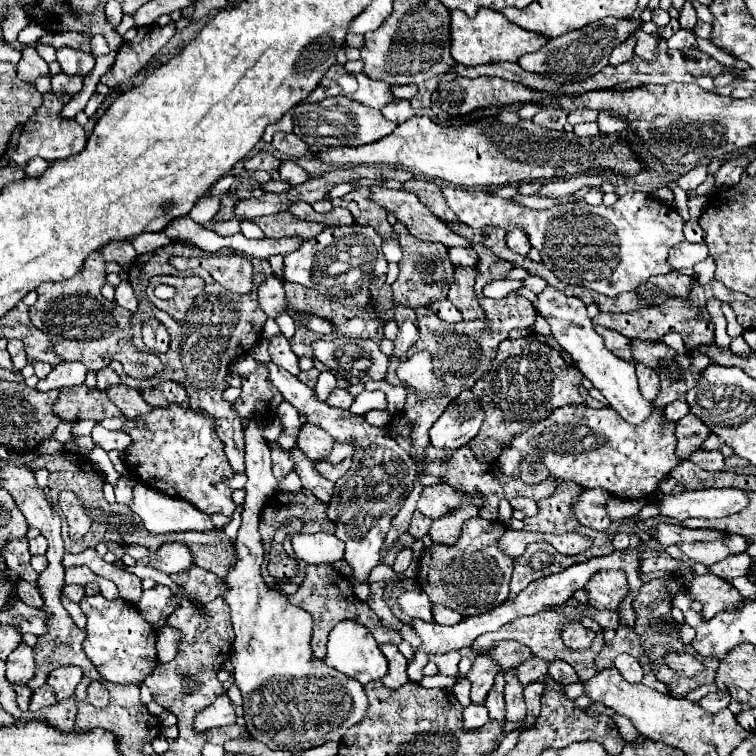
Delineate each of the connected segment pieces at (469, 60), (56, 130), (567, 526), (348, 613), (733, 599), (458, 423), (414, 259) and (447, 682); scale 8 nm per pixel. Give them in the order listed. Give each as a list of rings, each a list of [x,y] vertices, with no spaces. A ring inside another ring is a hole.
[[[481,8],[475,18],[469,18],[459,10],[451,12],[451,56],[459,64],[483,66],[495,62],[517,62],[523,54],[537,52],[547,44],[547,36],[535,36],[535,32],[527,32],[511,24],[501,12]]]
[[[49,92],[49,94],[43,94],[43,102],[41,106],[35,110],[35,114],[25,122],[23,126],[23,132],[21,132],[21,138],[17,142],[17,148],[11,150],[7,154],[7,158],[19,166],[25,166],[31,158],[35,156],[41,156],[45,158],[47,162],[53,162],[53,160],[63,160],[63,158],[69,158],[71,154],[77,154],[85,148],[85,142],[87,142],[87,134],[83,130],[81,124],[75,122],[75,118],[63,118],[61,116],[61,110],[63,106],[71,100],[71,96],[67,96],[65,92]]]
[[[561,482],[555,488],[555,494],[537,502],[539,512],[531,518],[523,518],[525,530],[567,534],[579,528],[579,522],[571,514],[571,504],[579,496],[581,488],[575,482]]]
[[[321,564],[321,566],[309,566],[309,578],[305,578],[297,590],[297,594],[293,594],[293,600],[291,600],[295,606],[307,610],[311,616],[313,616],[313,640],[311,640],[311,648],[313,648],[313,654],[317,658],[325,658],[325,644],[327,644],[327,636],[329,632],[333,630],[333,626],[341,620],[357,620],[359,624],[363,624],[377,640],[377,644],[385,644],[385,642],[391,642],[391,644],[399,644],[401,642],[401,634],[391,630],[391,628],[385,628],[381,624],[381,620],[377,618],[377,614],[363,602],[357,600],[357,596],[353,594],[351,590],[351,584],[347,582],[345,576],[333,572],[327,564]]]
[[[711,572],[703,576],[695,574],[687,590],[693,600],[703,604],[703,618],[707,620],[723,610],[735,608],[735,604],[743,600],[743,596],[739,596],[739,592],[735,592],[735,588],[729,582]]]
[[[463,390],[431,426],[431,444],[441,450],[457,450],[479,432],[481,422],[479,398],[471,390]]]
[[[397,222],[393,226],[393,230],[399,236],[399,244],[401,244],[401,250],[403,250],[403,260],[399,262],[401,272],[399,272],[399,278],[391,286],[395,304],[419,308],[419,306],[429,306],[435,300],[447,298],[449,282],[453,280],[453,264],[447,256],[447,246],[415,240],[415,236],[411,236],[407,232],[407,228],[403,228],[401,222]],[[437,256],[439,256],[439,264],[437,264]]]
[[[437,674],[437,676],[425,676],[419,684],[425,688],[453,688],[455,680],[457,678],[449,678],[449,676]]]

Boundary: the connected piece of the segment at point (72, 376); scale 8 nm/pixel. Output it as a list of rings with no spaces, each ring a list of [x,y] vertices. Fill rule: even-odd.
[[[63,360],[59,366],[53,366],[47,378],[37,382],[37,390],[55,390],[55,388],[83,384],[85,374],[87,374],[87,368],[83,368],[83,364],[79,364],[77,360],[75,362]]]

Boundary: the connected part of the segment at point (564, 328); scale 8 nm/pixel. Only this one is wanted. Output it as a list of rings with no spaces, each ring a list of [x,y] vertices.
[[[545,286],[543,292],[537,294],[537,312],[549,322],[551,334],[557,340],[557,344],[573,358],[575,366],[583,372],[585,378],[593,382],[593,386],[609,400],[611,408],[629,424],[641,424],[649,412],[653,410],[651,402],[647,402],[637,386],[637,376],[635,376],[635,364],[627,360],[619,360],[607,346],[603,344],[603,338],[593,330],[593,324],[587,316],[585,304],[575,298],[559,292],[553,286]]]

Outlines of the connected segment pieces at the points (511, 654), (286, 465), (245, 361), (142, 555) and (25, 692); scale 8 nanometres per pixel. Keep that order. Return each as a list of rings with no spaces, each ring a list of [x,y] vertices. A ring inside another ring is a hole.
[[[511,640],[497,644],[497,646],[489,652],[489,656],[491,656],[495,662],[499,662],[505,672],[509,672],[509,670],[521,666],[525,660],[531,660],[531,658],[533,658],[533,654],[531,654],[529,648],[523,648],[523,644],[511,642]]]
[[[269,442],[269,448],[271,448],[271,458],[273,458],[273,474],[277,480],[281,480],[293,468],[291,450],[281,448],[277,442]]]
[[[247,354],[247,356],[243,356],[243,358],[239,358],[239,360],[234,362],[231,365],[230,370],[231,372],[235,372],[243,377],[254,372],[257,366],[259,366],[259,364],[253,360],[253,356]]]
[[[138,544],[125,546],[124,550],[126,554],[130,555],[136,561],[147,560],[151,556],[147,548]]]
[[[13,686],[17,692],[17,706],[19,710],[27,712],[29,710],[29,700],[31,700],[31,688],[29,686]]]

